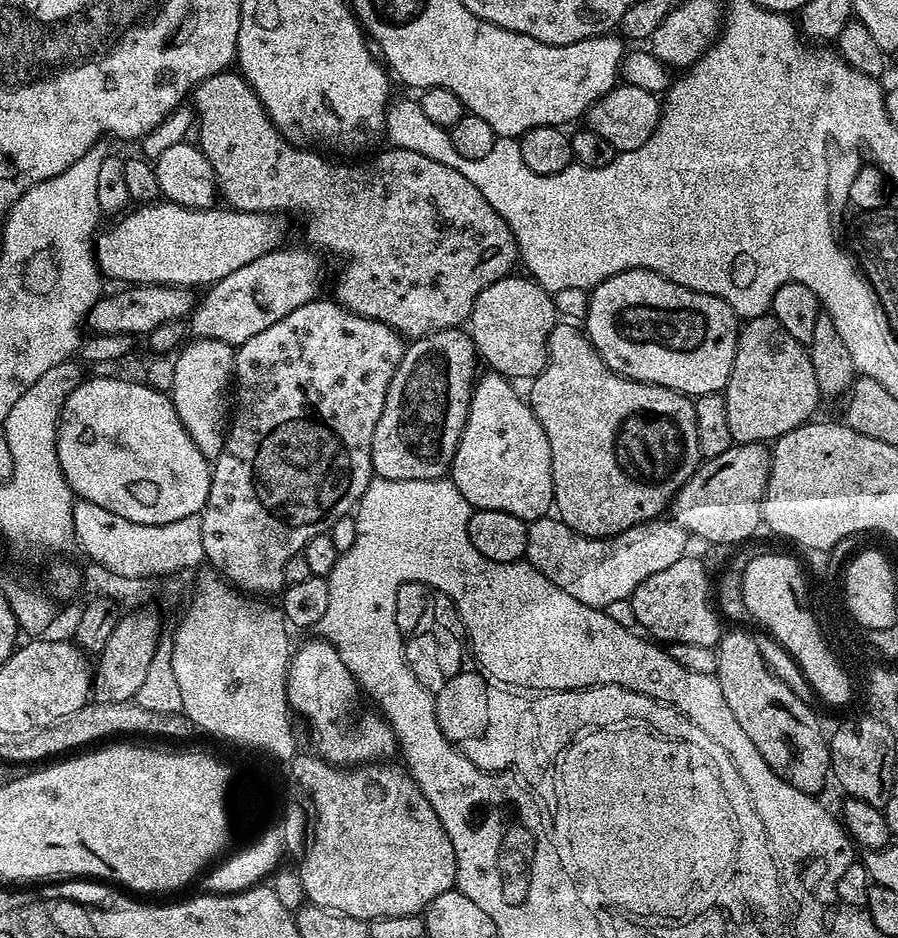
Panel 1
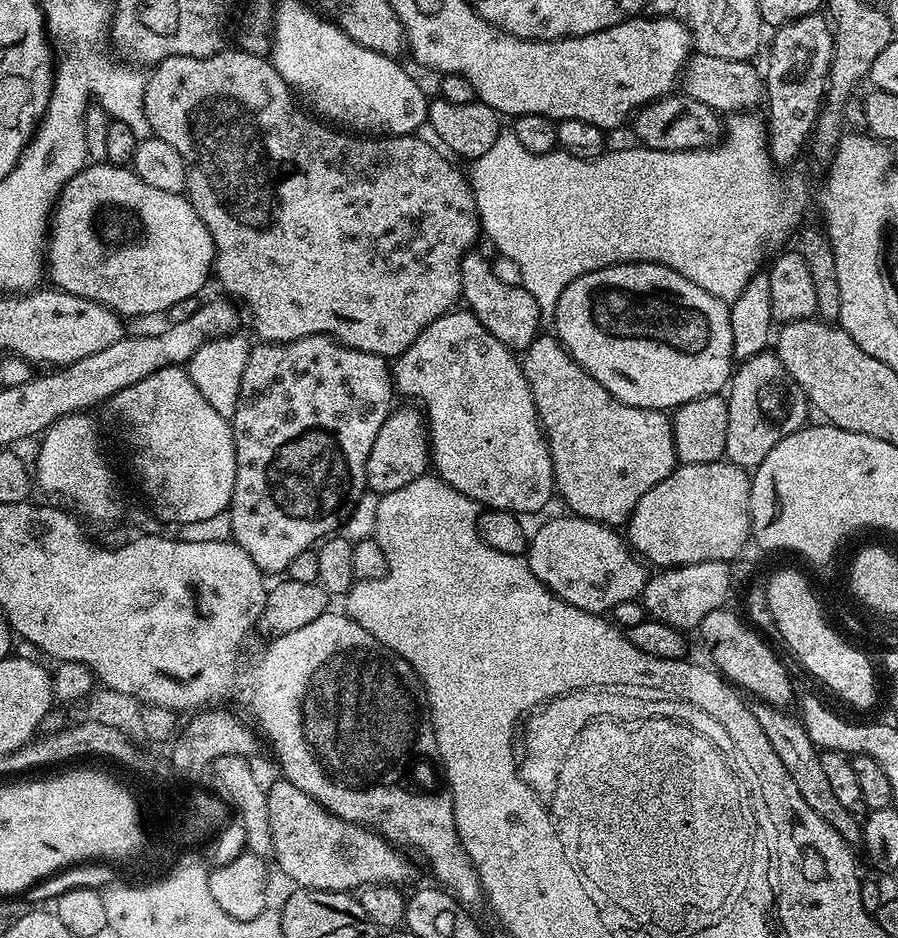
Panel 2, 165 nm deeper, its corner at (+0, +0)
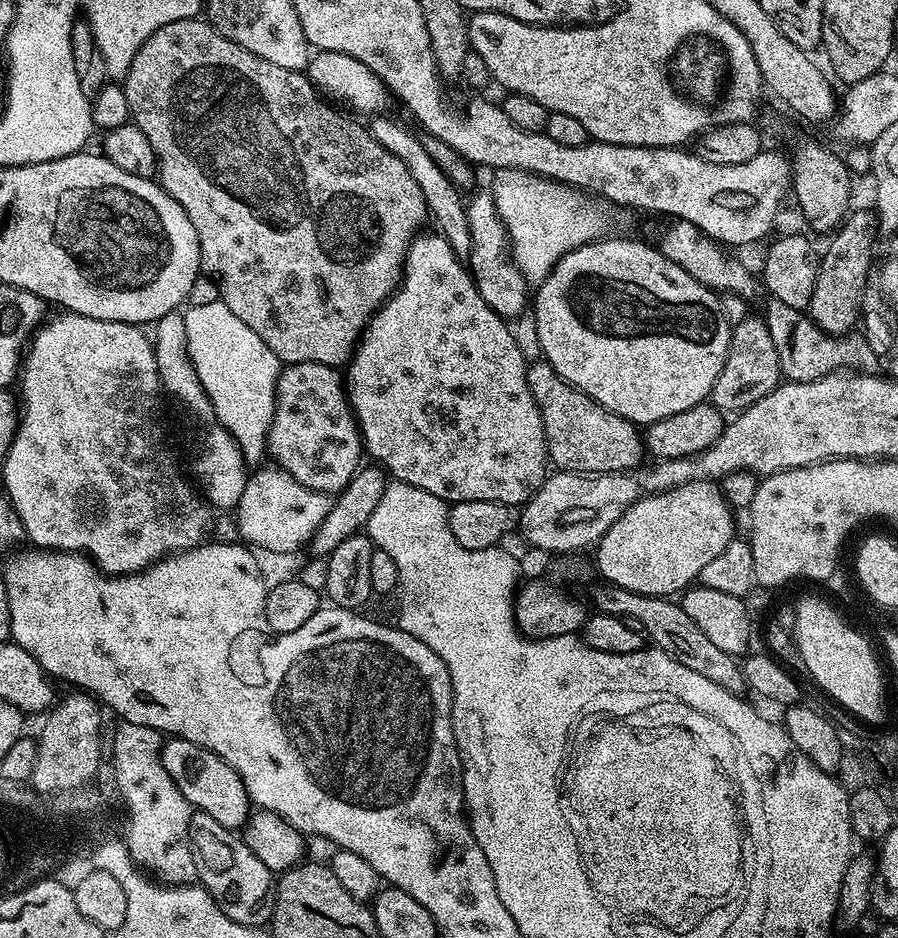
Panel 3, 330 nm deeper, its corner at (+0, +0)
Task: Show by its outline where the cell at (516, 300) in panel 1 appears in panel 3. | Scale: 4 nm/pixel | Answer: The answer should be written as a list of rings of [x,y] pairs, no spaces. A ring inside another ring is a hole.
[[[376,114],[371,117],[372,121],[367,121],[366,127],[368,132],[374,138],[374,142],[386,146],[390,154],[402,158],[406,162],[406,168],[410,170],[414,180],[418,182],[418,188],[428,203],[428,212],[431,219],[436,220],[439,235],[448,239],[448,245],[452,247],[452,252],[461,258],[467,257],[472,250],[470,242],[470,222],[468,221],[468,209],[466,207],[465,197],[460,197],[460,192],[456,189],[456,184],[440,169],[440,164],[434,157],[428,153],[428,148],[407,128],[404,124],[399,124],[389,114]]]

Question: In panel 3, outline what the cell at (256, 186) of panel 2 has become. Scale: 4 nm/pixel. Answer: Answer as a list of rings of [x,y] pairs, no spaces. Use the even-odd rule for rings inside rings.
[[[204,18],[175,20],[154,30],[154,34],[142,42],[138,54],[134,54],[134,62],[130,62],[122,87],[126,102],[130,102],[131,123],[136,124],[138,130],[150,138],[150,146],[154,146],[160,187],[170,194],[170,198],[174,198],[174,202],[178,202],[178,206],[182,206],[182,210],[186,210],[198,234],[200,267],[203,275],[220,287],[220,300],[238,318],[242,318],[242,322],[246,322],[246,326],[250,326],[250,330],[254,330],[254,334],[258,334],[270,350],[274,350],[281,365],[298,362],[318,362],[331,368],[347,365],[356,350],[356,341],[372,315],[400,287],[408,247],[423,229],[420,227],[430,220],[426,198],[406,168],[406,162],[390,154],[386,146],[374,142],[363,123],[351,120],[356,118],[329,103],[303,71],[286,70],[286,66],[266,62],[266,58],[258,58],[258,54],[242,50],[242,46],[230,42],[230,38],[223,36]]]

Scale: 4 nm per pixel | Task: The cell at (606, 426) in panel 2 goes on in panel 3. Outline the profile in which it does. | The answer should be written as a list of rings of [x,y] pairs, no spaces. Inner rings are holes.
[[[541,358],[528,364],[528,385],[530,394],[534,394],[534,402],[542,414],[549,461],[557,469],[581,474],[603,474],[631,472],[645,463],[646,445],[641,429],[631,420],[622,418],[613,412],[607,412],[594,398],[590,398],[585,392],[575,388],[573,384],[568,384],[548,365],[547,360]]]

